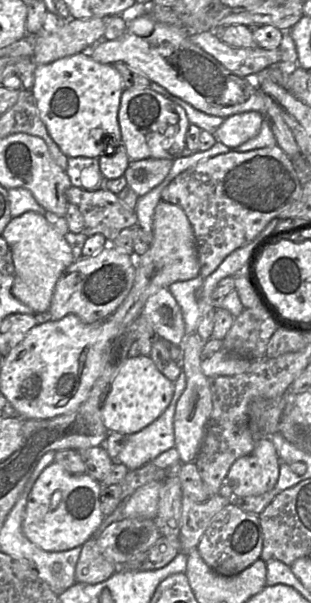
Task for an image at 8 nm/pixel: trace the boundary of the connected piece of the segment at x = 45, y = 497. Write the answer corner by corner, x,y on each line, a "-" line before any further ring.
60,464
47,466
34,483
26,504
22,532
44,551
62,552
82,546
104,519
100,504
100,486
88,474
73,475

